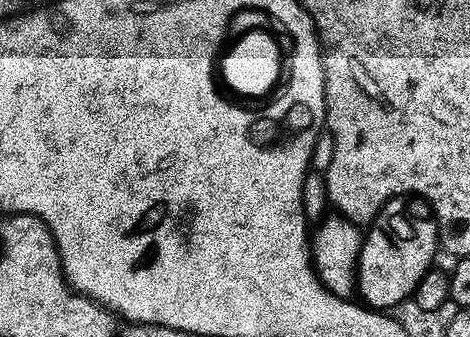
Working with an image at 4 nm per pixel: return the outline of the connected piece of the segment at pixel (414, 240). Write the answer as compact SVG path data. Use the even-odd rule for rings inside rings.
M394 196L382 206L381 213L368 225L361 241L355 273L355 288L359 296L361 292L360 299L374 310L390 310L397 303L412 297L419 282L434 267L433 255L436 252L439 252L439 224L431 205L421 196Z

